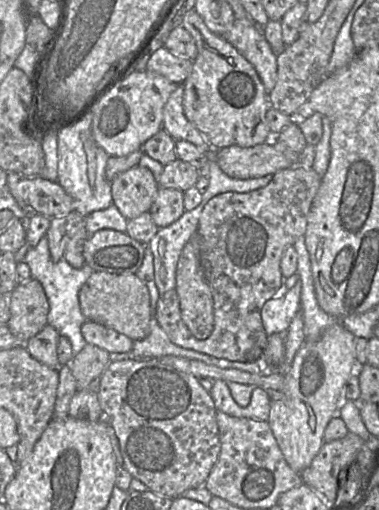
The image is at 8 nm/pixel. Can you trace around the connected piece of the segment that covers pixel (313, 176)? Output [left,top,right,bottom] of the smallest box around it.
[154,166,322,362]

